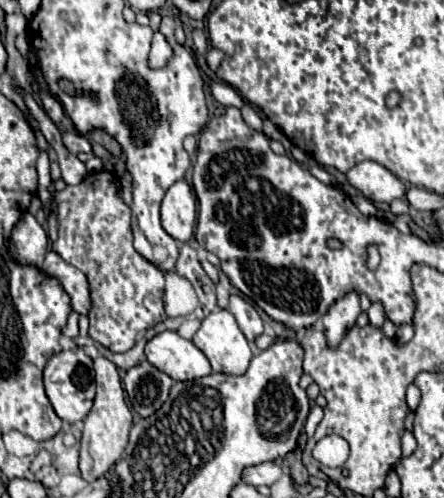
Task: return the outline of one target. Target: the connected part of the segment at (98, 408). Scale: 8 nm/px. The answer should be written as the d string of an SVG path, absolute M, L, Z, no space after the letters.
M97 358L93 361L93 370L95 372L96 396L93 408L83 422L81 460L79 460L81 476L87 482L101 478L121 458L121 454L127 446L127 440L129 440L129 428L131 428L131 418L133 418L129 406L125 404L125 392L121 388L121 378L117 374L115 364L109 362L107 358Z

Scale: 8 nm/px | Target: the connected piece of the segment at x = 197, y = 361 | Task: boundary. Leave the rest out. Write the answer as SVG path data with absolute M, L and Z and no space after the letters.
M161 332L145 346L147 360L177 382L189 382L211 374L207 356L177 332Z

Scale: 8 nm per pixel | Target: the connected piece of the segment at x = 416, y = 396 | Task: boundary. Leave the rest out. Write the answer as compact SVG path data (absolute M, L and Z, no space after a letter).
M410 384L406 391L406 402L410 411L416 410L419 405L420 398L420 390L414 384Z

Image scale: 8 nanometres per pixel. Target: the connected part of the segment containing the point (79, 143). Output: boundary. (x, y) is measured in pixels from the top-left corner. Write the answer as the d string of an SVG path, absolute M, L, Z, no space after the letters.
M75 130L73 132L65 132L63 134L63 144L67 146L67 150L69 152L73 152L73 154L77 154L77 152L93 152L93 148L91 148L91 142L83 136L83 134L77 134Z

